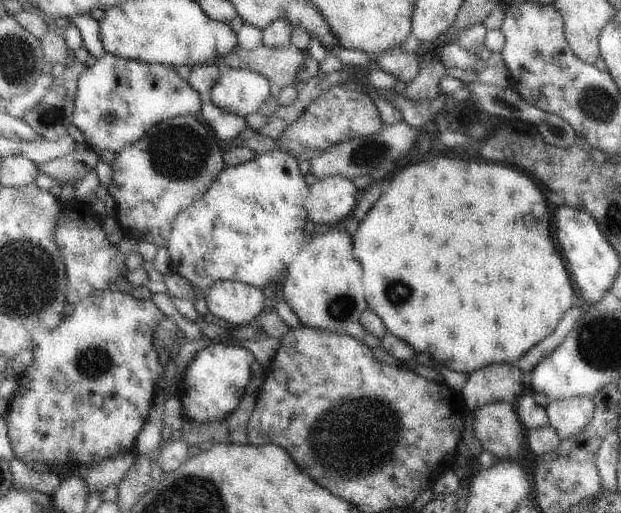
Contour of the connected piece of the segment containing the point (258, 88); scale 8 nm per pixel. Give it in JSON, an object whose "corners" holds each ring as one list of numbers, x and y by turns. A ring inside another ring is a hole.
{"corners":[[225,68,208,94,210,103,243,118,257,113,270,96,267,77,247,69]]}

